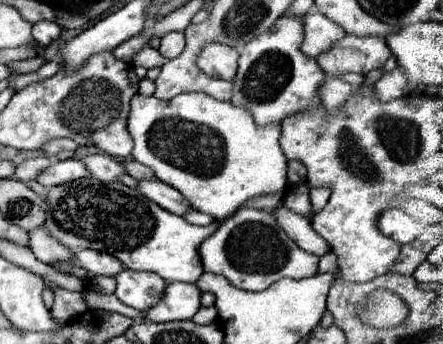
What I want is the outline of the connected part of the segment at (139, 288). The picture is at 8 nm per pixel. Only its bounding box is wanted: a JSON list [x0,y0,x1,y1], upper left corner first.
[115,269,165,311]

